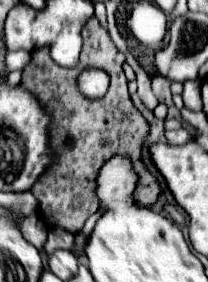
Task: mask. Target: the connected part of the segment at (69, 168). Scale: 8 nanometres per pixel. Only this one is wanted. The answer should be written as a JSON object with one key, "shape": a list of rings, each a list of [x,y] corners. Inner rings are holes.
{"shape":[[[91,17],[83,29],[83,51],[81,61],[77,67],[67,69],[57,65],[47,47],[33,51],[31,63],[23,69],[23,81],[29,91],[33,91],[41,105],[53,115],[53,153],[57,155],[57,163],[41,175],[37,185],[33,185],[31,193],[39,201],[39,215],[41,219],[53,227],[65,227],[73,235],[79,233],[85,225],[85,221],[95,213],[93,211],[93,189],[97,189],[97,175],[105,161],[109,161],[115,155],[129,155],[133,161],[133,167],[137,169],[139,181],[137,189],[133,191],[133,197],[137,203],[143,203],[151,207],[161,189],[155,177],[145,169],[141,161],[141,139],[149,133],[149,123],[139,115],[139,111],[133,107],[129,91],[127,91],[127,79],[123,75],[123,61],[125,55],[115,47],[111,41],[107,29],[99,25],[95,17]],[[97,67],[109,73],[109,89],[105,97],[99,99],[87,99],[81,97],[81,91],[77,87],[77,77],[83,69]]]}

